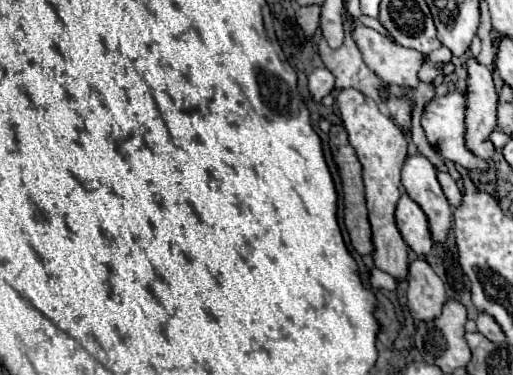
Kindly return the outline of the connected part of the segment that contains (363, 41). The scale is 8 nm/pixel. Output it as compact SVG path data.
M365 25L355 29L353 39L369 69L373 69L387 85L399 85L407 89L419 85L419 69L427 61L423 53L401 47Z

